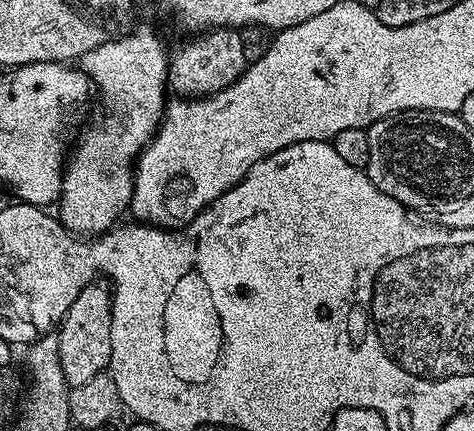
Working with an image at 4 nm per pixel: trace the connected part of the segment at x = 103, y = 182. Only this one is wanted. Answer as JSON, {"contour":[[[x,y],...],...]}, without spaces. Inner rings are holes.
{"contour":[[[138,27],[136,30],[129,33],[128,36],[120,36],[118,40],[112,40],[111,42],[103,42],[103,46],[95,46],[93,50],[87,53],[86,56],[81,57],[79,61],[79,67],[86,76],[89,77],[92,87],[101,95],[101,104],[105,107],[105,113],[86,130],[81,136],[81,141],[77,144],[77,149],[72,149],[71,155],[68,157],[65,166],[65,181],[61,187],[61,198],[59,201],[59,219],[70,232],[74,234],[100,234],[102,232],[109,231],[122,219],[121,216],[125,212],[125,207],[130,207],[133,204],[133,179],[135,177],[135,165],[142,152],[148,146],[149,141],[153,139],[157,134],[157,129],[161,127],[163,123],[163,117],[167,107],[167,81],[169,79],[169,61],[170,57],[165,56],[165,48],[161,45],[161,40],[152,32],[149,28]]]}

